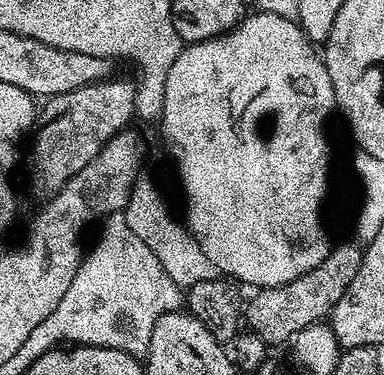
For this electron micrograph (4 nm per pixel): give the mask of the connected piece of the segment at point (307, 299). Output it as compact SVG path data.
M354 241L343 242L340 246L332 245L327 251L327 258L317 264L305 276L297 276L297 280L289 280L289 284L265 286L255 294L245 306L245 322L250 333L261 336L268 347L275 348L290 343L297 332L309 328L315 322L323 322L331 310L345 296L349 284L353 284L353 276L357 276L357 268L361 268L364 247Z

